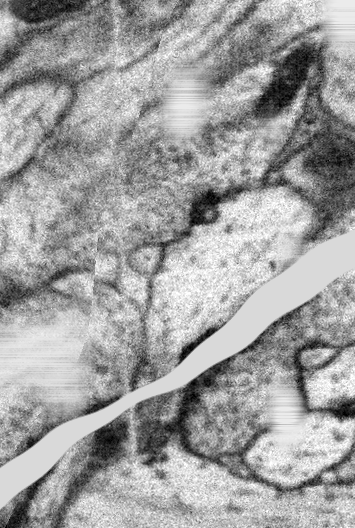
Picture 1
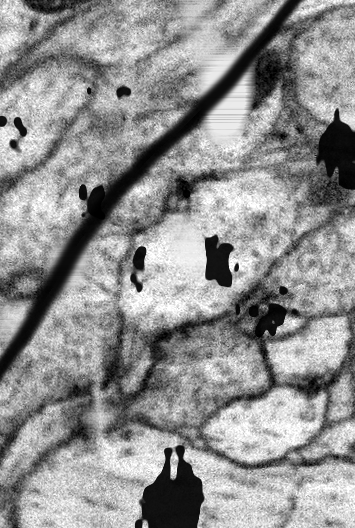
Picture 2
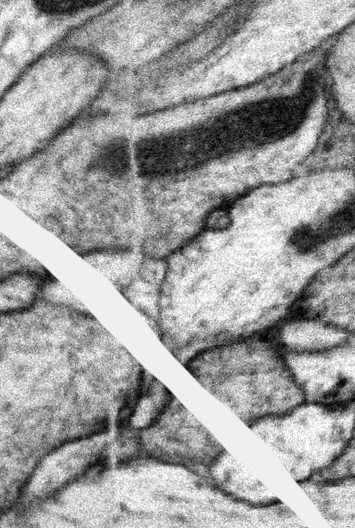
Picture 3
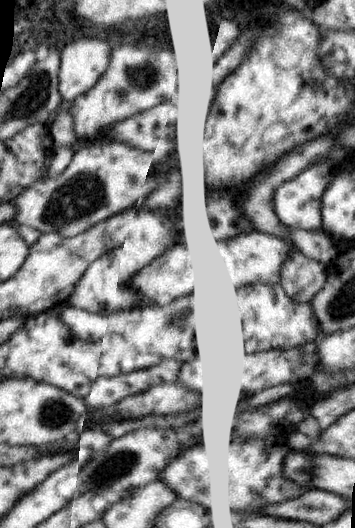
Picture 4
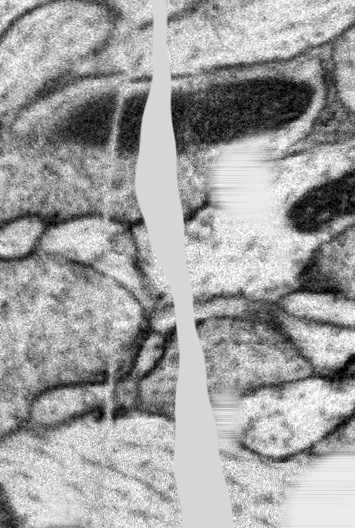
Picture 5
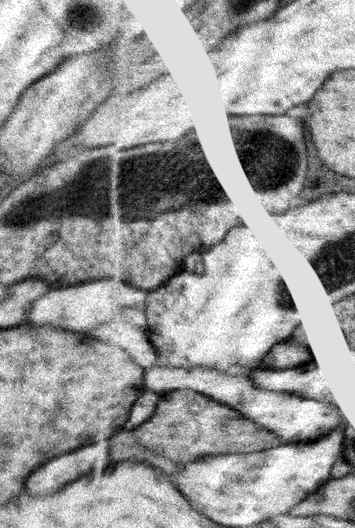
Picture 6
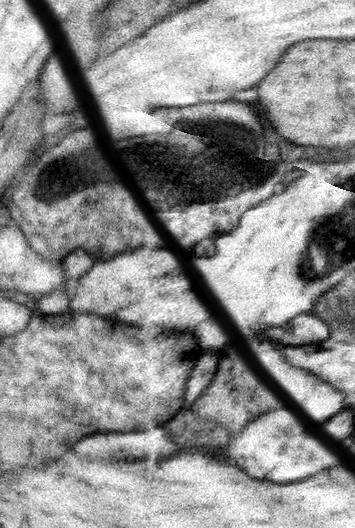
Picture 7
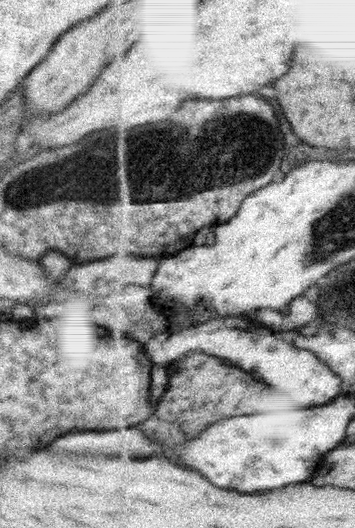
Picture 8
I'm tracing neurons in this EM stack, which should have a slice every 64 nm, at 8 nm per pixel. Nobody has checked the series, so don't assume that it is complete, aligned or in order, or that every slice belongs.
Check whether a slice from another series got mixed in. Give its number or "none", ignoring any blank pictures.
4

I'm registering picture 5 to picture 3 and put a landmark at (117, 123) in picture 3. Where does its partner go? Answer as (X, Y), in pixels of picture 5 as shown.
(110, 84)

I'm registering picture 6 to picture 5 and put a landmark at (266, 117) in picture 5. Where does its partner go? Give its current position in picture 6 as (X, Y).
(265, 171)

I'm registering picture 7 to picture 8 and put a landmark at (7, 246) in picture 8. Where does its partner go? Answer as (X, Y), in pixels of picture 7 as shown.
(39, 241)

